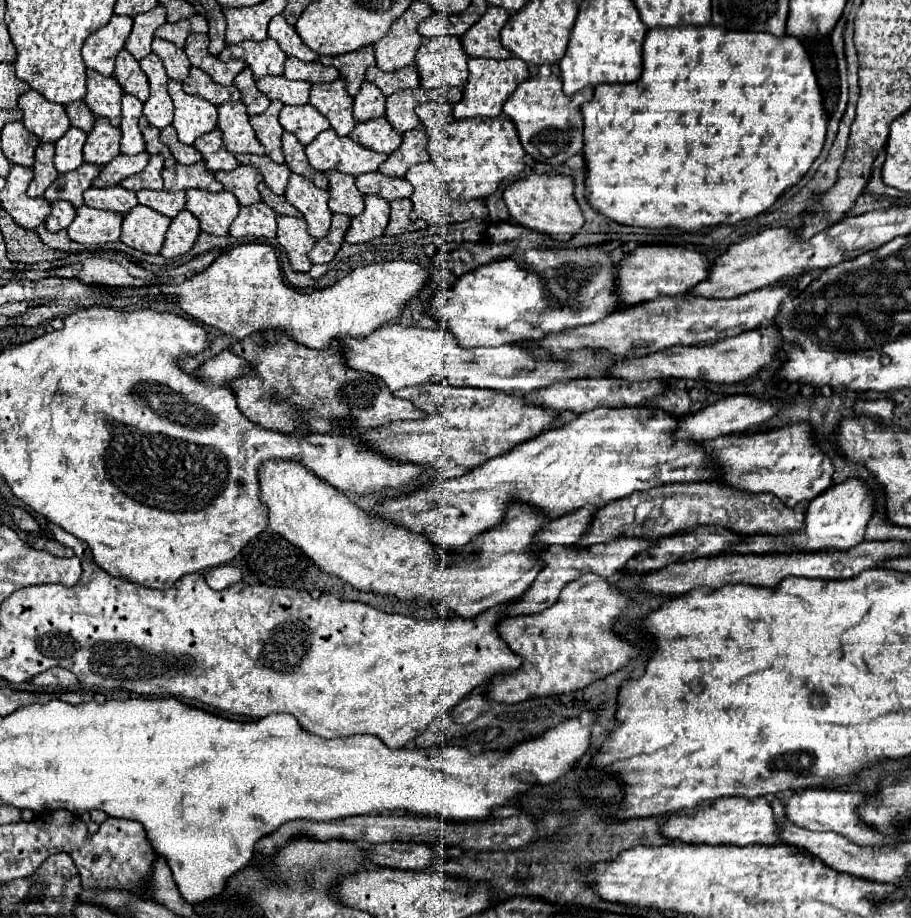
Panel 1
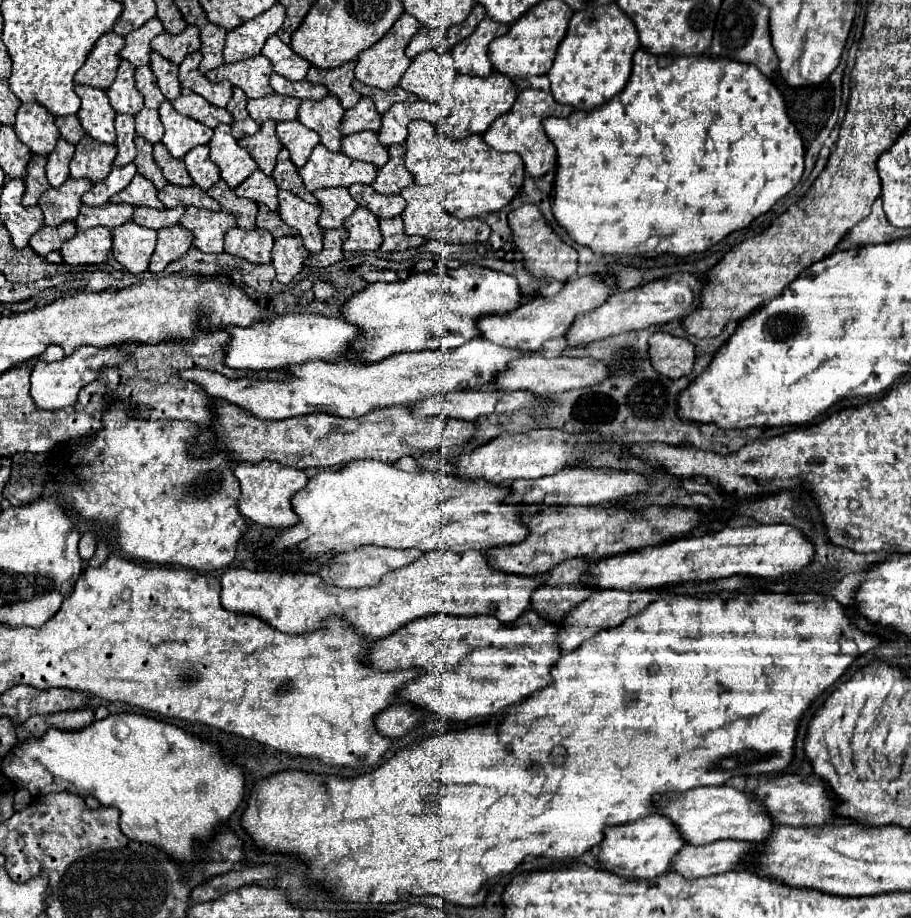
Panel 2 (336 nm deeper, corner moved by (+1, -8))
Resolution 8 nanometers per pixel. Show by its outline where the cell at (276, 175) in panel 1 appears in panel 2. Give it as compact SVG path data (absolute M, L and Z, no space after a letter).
M257 170L255 174L251 174L243 184L239 184L239 188L235 188L235 194L241 198L249 198L257 204L265 204L271 210L277 210L277 186L275 180L271 176L265 176L261 170Z

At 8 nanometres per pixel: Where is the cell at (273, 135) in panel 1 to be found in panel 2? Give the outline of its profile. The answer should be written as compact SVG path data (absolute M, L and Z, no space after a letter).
M267 120L255 136L247 136L247 138L239 140L239 146L243 146L251 154L251 158L257 162L259 170L263 170L267 176L273 174L277 154L283 148L275 134L275 126L277 126L277 122Z

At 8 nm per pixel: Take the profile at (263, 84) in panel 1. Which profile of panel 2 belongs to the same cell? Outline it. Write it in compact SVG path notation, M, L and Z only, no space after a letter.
M271 94L271 96L259 98L259 100L249 100L247 112L257 124L263 124L265 120L289 122L289 120L297 120L299 104L301 104L301 100L287 98L281 94Z

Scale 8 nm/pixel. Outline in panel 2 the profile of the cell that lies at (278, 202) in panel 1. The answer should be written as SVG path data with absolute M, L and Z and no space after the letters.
M261 204L261 206L259 206L259 214L257 214L257 228L263 228L263 230L271 232L275 240L277 240L277 238L281 238L281 236L293 236L293 234L295 234L295 232L293 232L295 228L287 226L287 224L279 218L279 214L277 214L277 212L273 212L273 210L269 210L269 208L265 208L265 204Z

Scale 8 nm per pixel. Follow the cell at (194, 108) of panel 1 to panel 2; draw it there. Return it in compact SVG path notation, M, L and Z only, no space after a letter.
M167 100L159 106L159 116L165 126L165 136L161 138L161 142L173 158L183 158L191 148L209 144L213 136L211 128L199 124L197 120L191 120L189 116L175 112L171 102Z

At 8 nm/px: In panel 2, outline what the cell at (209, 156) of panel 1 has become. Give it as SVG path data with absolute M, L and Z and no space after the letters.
M197 146L195 150L189 150L183 162L193 178L193 184L201 190L211 188L219 180L219 168L209 160L209 146Z

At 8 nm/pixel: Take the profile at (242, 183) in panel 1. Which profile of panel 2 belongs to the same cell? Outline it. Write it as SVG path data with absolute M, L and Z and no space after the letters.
M223 180L213 184L207 190L207 194L213 200L219 200L223 212L229 212L237 218L237 226L241 230L255 230L255 216L257 216L257 204L255 202L235 196L235 192L231 188L227 188L227 184L223 184Z

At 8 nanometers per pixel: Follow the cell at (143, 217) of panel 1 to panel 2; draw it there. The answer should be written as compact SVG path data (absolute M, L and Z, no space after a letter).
M125 222L123 226L113 228L113 256L131 274L147 270L155 244L157 232L151 228L137 226L135 222Z

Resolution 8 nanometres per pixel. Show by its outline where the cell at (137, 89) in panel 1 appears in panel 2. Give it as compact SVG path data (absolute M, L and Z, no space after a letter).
M121 60L119 70L117 70L117 78L107 88L107 96L109 96L109 102L115 108L115 112L135 116L143 108L143 96L135 88L133 74L135 74L135 68L127 60Z

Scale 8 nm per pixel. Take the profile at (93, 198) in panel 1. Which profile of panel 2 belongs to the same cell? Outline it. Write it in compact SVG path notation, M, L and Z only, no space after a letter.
M103 204L103 206L81 206L79 216L75 220L75 226L79 230L95 228L95 226L105 226L105 228L115 228L125 222L129 222L133 216L133 206L131 204Z

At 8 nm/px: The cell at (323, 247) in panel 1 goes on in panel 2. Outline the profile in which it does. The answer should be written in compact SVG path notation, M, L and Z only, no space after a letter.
M345 228L325 230L323 232L323 250L319 254L309 254L305 260L305 266L313 268L327 268L335 262L343 260L343 242L347 240Z

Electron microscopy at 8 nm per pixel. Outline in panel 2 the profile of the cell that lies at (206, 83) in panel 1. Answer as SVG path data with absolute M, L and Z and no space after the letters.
M183 90L181 96L173 102L173 108L183 114L189 116L209 128L217 128L219 124L231 124L231 114L225 108L215 108L213 104L209 104L207 100L203 100L201 96L197 96L191 90Z

